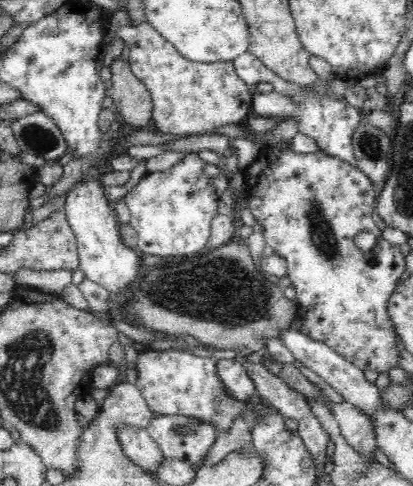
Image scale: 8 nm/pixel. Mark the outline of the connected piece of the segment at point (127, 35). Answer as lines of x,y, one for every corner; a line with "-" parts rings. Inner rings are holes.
148,21
140,22
138,26
109,24
103,36
104,44
110,43
115,37
119,37
126,45
126,57
128,66
132,69
131,73
140,79
151,92
153,120
160,133
181,137
205,135
225,125
242,124
251,114
253,87
238,76
233,61
203,63
188,60

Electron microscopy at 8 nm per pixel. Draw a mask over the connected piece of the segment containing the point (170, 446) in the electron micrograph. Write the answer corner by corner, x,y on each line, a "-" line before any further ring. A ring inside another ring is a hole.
184,414
156,415
147,428
148,434
158,443
165,458
188,462
197,470
206,464
208,454
219,436
219,427
215,423
196,419

